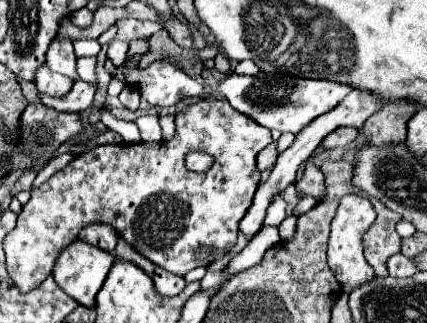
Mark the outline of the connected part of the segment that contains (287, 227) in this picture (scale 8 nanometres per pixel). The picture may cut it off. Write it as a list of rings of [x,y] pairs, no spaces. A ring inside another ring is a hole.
[[[294,215],[286,217],[278,229],[280,229],[280,239],[288,241],[294,235],[294,231],[296,231],[296,217]]]

